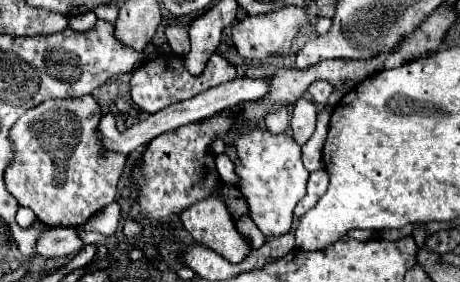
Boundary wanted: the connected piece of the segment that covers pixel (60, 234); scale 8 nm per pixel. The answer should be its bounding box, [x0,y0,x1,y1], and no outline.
[36,228,82,258]

